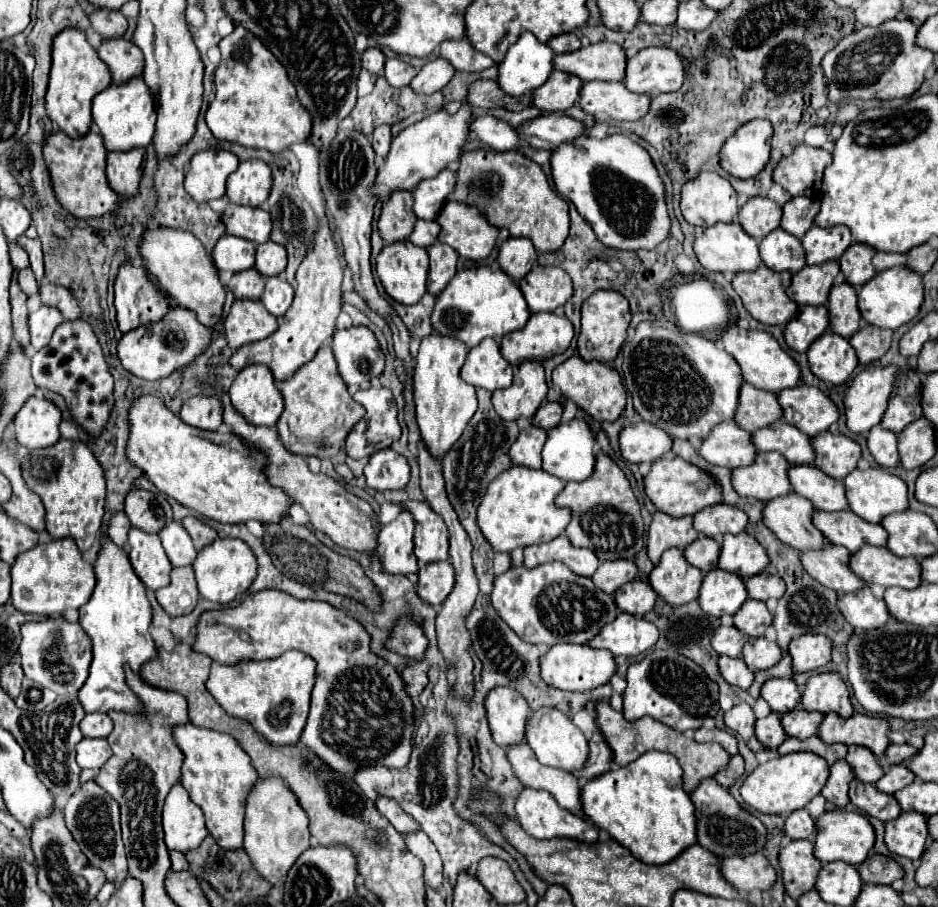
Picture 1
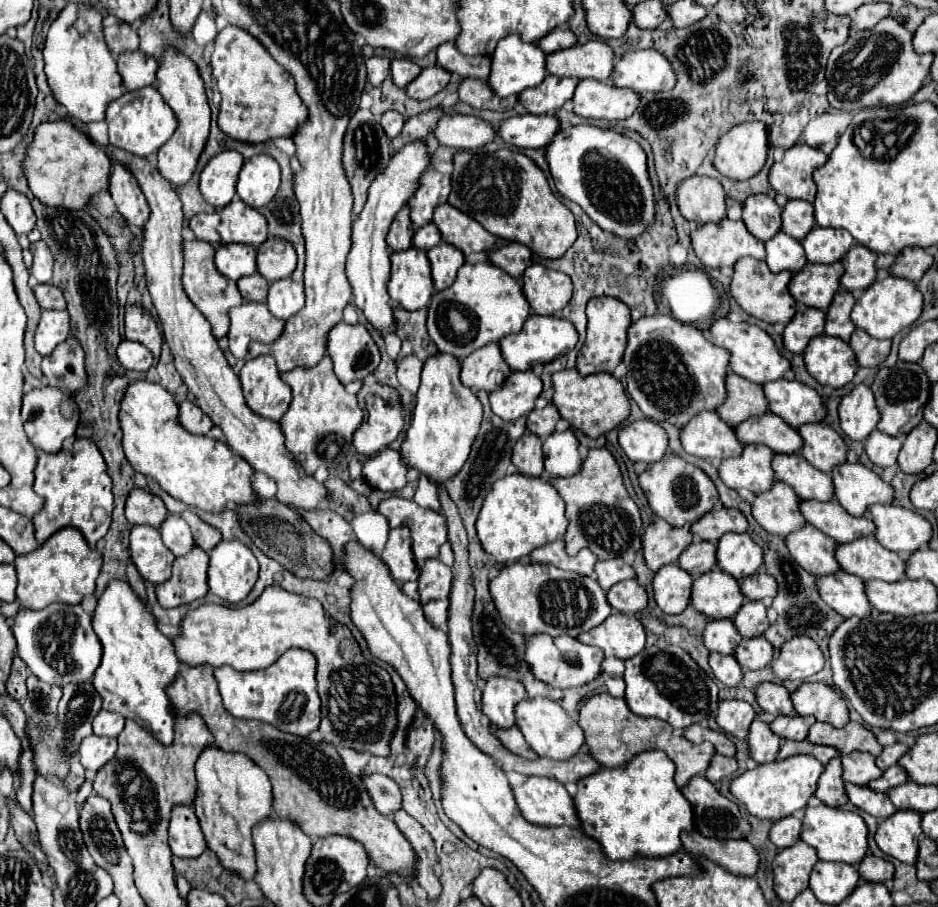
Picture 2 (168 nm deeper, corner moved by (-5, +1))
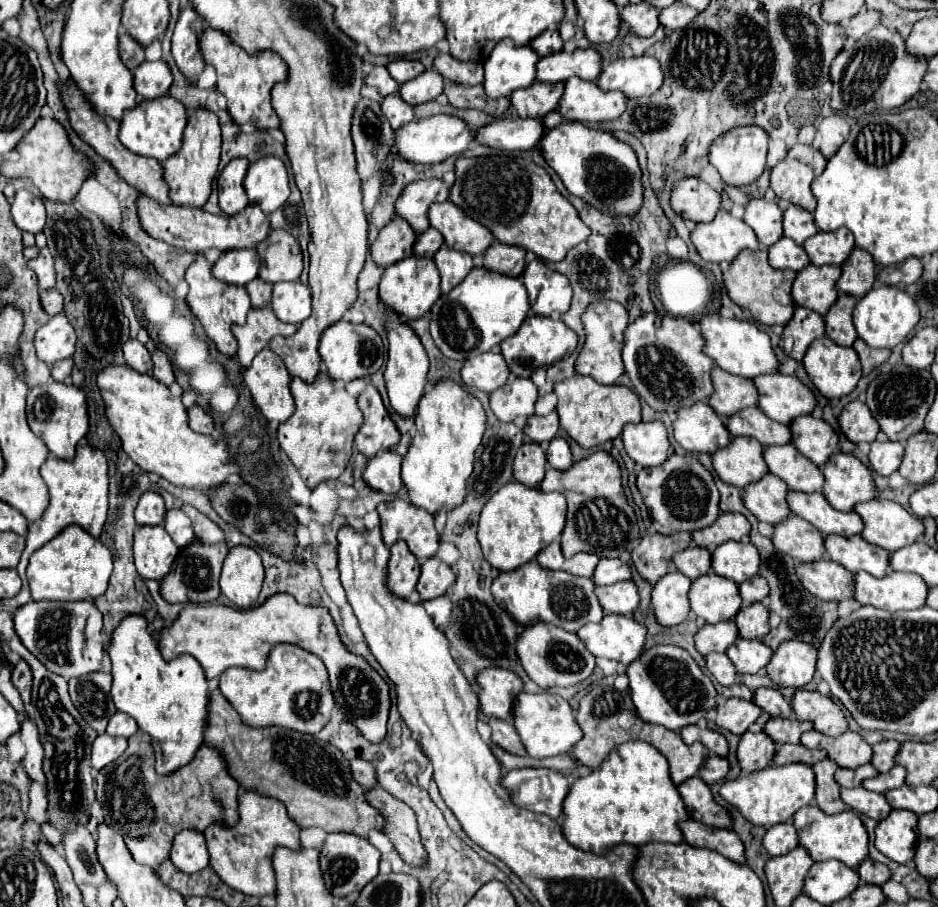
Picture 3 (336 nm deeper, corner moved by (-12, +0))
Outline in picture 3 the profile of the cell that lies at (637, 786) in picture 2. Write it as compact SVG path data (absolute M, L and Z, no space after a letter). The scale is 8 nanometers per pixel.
M628 741L614 747L600 763L600 767L596 767L590 775L578 777L570 785L570 791L562 805L562 819L562 831L570 845L582 851L604 851L604 847L614 847L616 843L682 843L678 821L688 819L688 813L684 811L684 803L680 803L680 795L668 775L668 761L664 755L660 755L660 751L656 751L650 743Z

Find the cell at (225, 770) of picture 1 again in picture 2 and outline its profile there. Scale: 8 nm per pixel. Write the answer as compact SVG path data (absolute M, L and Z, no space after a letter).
M209 746L195 762L197 796L193 810L201 822L207 846L219 856L219 862L227 870L235 870L241 878L255 876L255 850L251 842L251 828L259 820L271 814L271 782L267 774L257 768L241 752L225 752L217 746Z

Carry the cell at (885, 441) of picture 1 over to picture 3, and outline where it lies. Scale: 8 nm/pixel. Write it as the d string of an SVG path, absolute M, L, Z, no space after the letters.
M878 439L870 445L870 465L876 473L888 477L890 473L898 471L904 457L904 447L900 443L892 443L886 439Z

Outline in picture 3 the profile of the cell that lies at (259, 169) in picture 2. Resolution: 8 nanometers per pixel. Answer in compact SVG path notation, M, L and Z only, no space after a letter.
M262 157L250 165L244 179L244 189L252 205L258 205L266 215L276 211L290 195L288 173L278 157Z

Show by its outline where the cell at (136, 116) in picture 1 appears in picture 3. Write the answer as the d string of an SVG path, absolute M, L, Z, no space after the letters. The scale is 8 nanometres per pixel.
M164 95L160 99L142 101L138 103L136 109L126 111L120 125L120 141L126 149L134 151L136 155L154 157L158 163L164 163L168 157L176 155L178 149L182 147L182 133L184 133L186 123L188 123L186 107L174 97Z

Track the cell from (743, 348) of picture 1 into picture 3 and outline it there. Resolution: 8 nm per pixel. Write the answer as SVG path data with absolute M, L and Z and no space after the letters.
M710 313L710 315L704 315L700 319L700 333L704 337L704 353L714 359L714 363L732 373L732 375L740 375L740 377L746 377L746 379L752 379L752 377L758 377L758 375L764 375L764 373L772 373L778 369L778 361L776 361L776 355L772 351L772 345L770 345L770 337L760 331L754 323L750 321L740 321L740 319L724 319L720 317L718 313Z

